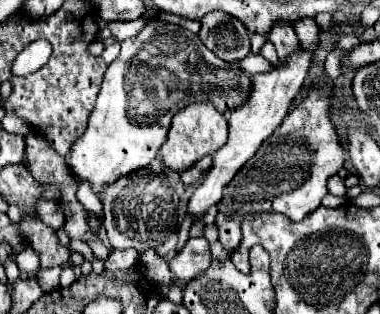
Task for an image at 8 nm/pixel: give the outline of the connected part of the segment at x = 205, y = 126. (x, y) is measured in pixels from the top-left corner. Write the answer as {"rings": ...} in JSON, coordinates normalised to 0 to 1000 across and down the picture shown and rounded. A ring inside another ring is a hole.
{"rings":[[[534,318],[529,331],[497,331],[487,344],[476,344],[455,369],[439,446],[429,452],[418,484],[424,484],[434,529],[471,548],[471,541],[487,541],[503,522],[513,522],[513,510],[524,510],[545,490],[561,490],[566,471],[582,471],[592,452],[597,452],[597,376],[592,376],[592,363],[576,357],[555,318]]]}

